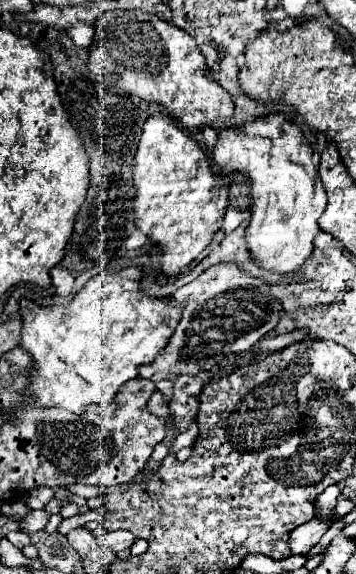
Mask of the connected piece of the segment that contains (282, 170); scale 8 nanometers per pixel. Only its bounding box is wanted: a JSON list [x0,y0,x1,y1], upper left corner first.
[214,112,326,272]

